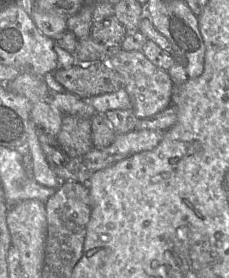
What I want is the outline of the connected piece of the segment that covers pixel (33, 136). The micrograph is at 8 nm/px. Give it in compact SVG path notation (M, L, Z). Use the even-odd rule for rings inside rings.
M29 118L27 124L27 144L24 151L29 156L30 174L40 185L57 189L61 184L49 166L38 139L37 126Z

